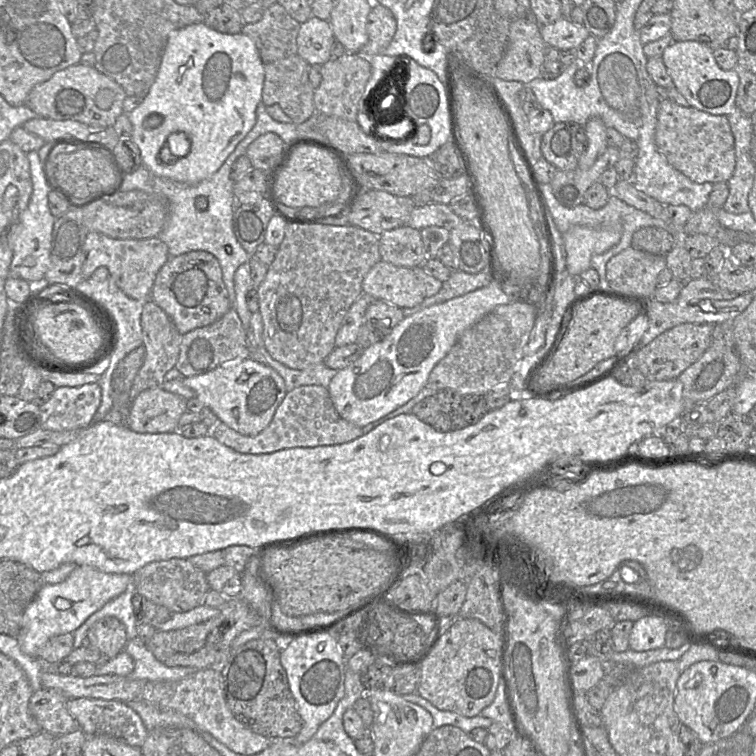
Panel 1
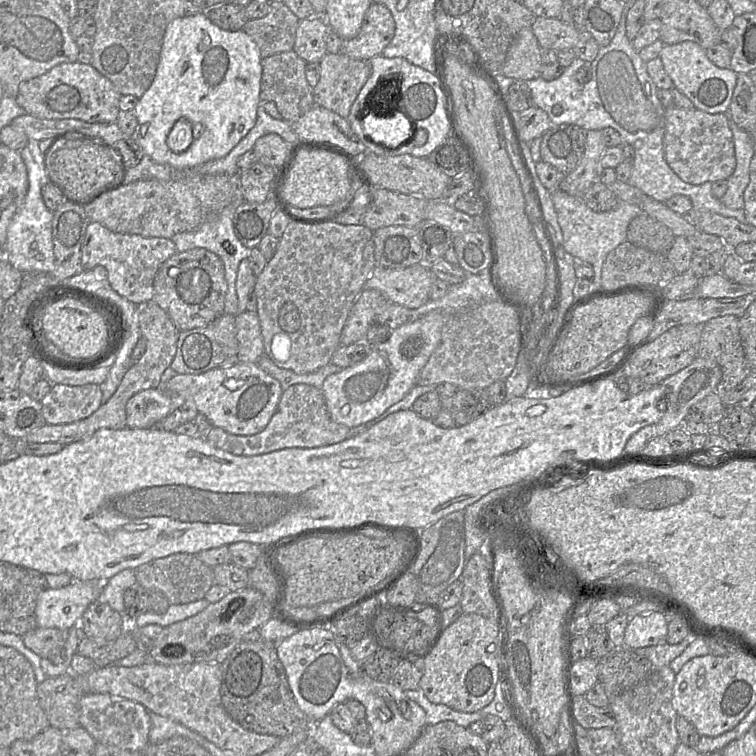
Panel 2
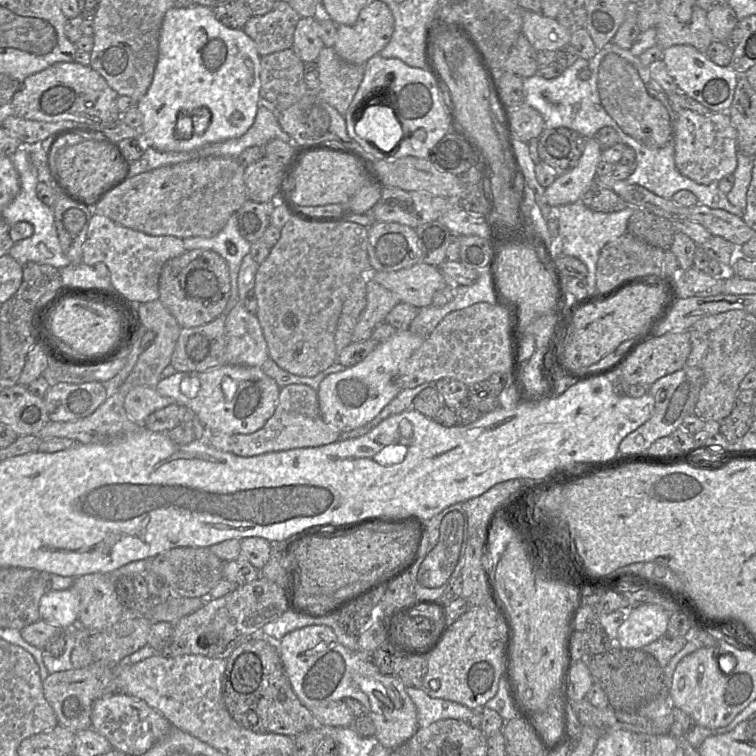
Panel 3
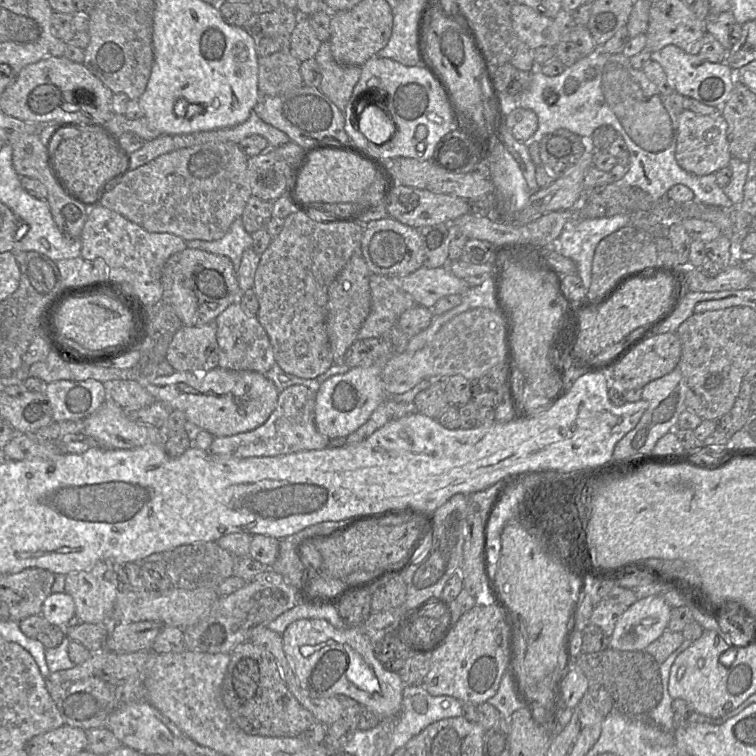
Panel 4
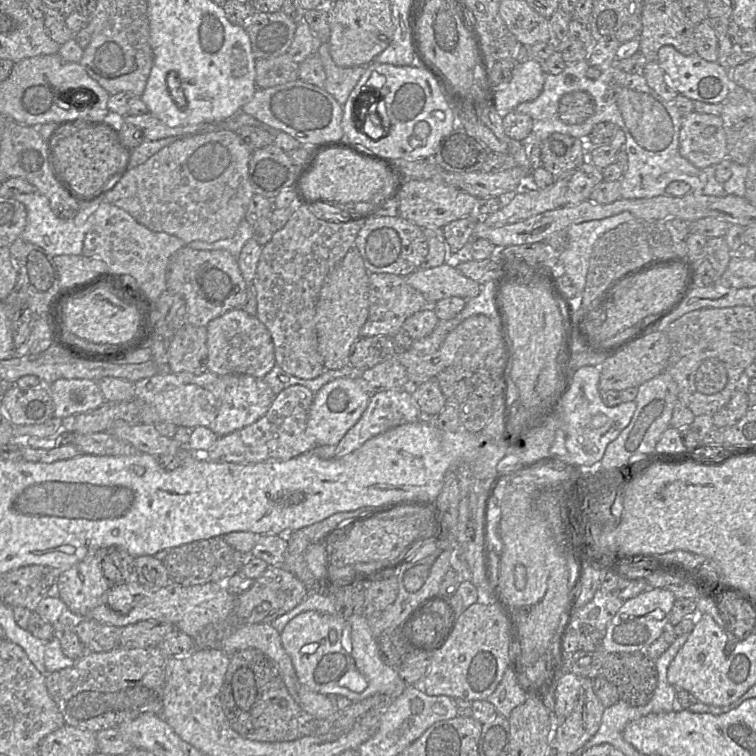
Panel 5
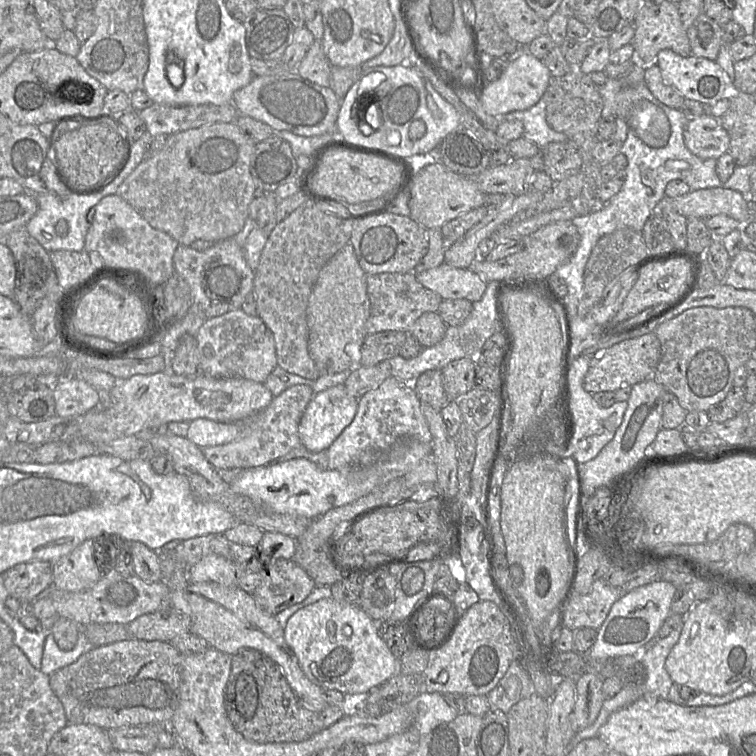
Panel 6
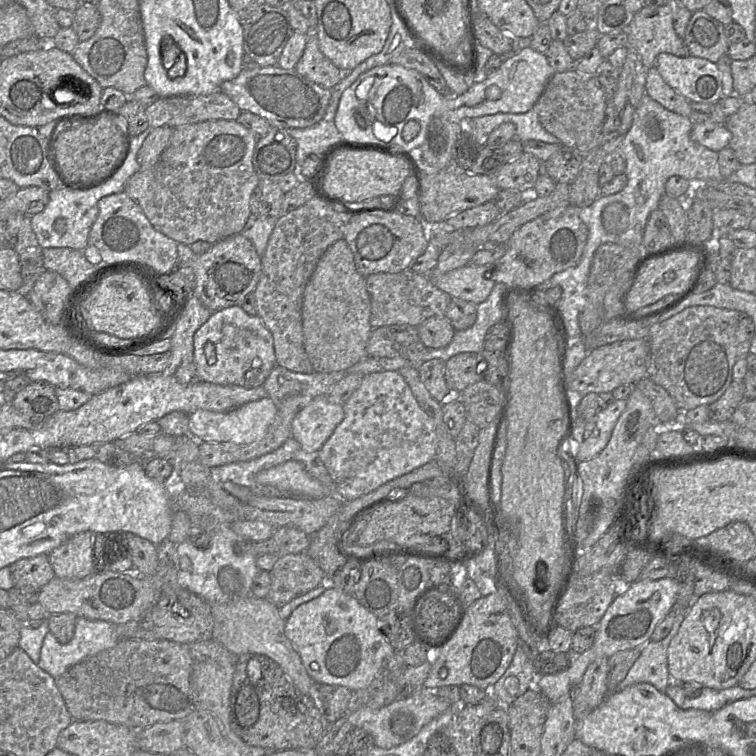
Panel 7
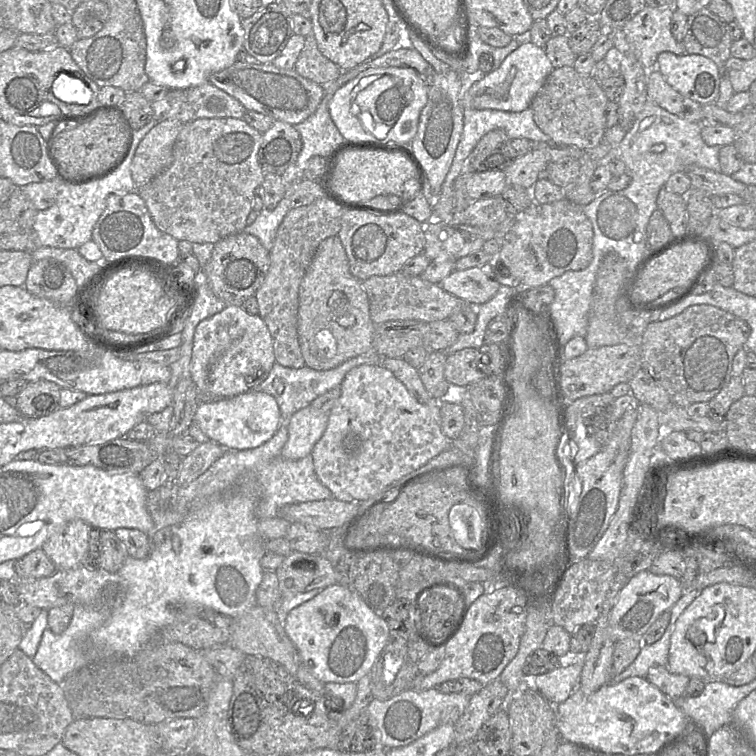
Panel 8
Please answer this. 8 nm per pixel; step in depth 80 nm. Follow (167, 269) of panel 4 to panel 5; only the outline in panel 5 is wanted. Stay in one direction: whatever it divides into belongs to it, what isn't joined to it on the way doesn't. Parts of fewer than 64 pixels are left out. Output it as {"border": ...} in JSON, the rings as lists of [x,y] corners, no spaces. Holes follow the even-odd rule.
{"border":[[[185,245],[174,252],[168,261],[166,289],[184,299],[186,322],[193,326],[206,327],[210,321],[226,312],[236,308],[241,309],[249,286],[241,274],[238,260],[227,250],[195,250]]]}

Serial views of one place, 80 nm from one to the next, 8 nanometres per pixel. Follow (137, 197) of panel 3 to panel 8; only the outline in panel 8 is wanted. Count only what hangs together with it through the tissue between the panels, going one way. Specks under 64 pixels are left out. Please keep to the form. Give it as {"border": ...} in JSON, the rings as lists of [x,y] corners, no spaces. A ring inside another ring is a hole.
{"border":[[[206,118],[183,124],[173,145],[170,166],[135,190],[144,200],[157,228],[178,241],[191,243],[215,244],[229,235],[243,232],[252,211],[254,189],[261,185],[264,177],[258,162],[261,135],[243,119]]]}

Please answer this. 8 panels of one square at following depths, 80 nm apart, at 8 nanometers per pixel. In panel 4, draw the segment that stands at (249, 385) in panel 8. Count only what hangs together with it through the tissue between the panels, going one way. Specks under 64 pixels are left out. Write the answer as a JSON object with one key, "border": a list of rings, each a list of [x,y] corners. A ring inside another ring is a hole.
{"border":[[[239,302],[228,306],[216,319],[216,337],[219,347],[218,367],[233,371],[255,371],[265,374],[276,362],[273,348],[257,315],[248,314]]]}

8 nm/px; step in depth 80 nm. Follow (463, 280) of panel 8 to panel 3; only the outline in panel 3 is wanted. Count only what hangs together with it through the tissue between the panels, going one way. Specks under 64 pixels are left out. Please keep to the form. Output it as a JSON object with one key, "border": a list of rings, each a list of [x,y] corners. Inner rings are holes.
{"border":[[[422,262],[394,272],[369,271],[369,278],[417,308],[431,306],[435,292],[447,286],[437,267]]]}

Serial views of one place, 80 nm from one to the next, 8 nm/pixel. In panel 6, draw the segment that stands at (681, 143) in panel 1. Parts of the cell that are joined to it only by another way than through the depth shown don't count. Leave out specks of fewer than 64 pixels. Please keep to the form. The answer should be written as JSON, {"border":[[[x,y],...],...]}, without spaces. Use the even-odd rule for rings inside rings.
{"border":[[[709,115],[689,120],[683,132],[686,148],[701,159],[715,159],[729,151],[730,136],[719,119]]]}

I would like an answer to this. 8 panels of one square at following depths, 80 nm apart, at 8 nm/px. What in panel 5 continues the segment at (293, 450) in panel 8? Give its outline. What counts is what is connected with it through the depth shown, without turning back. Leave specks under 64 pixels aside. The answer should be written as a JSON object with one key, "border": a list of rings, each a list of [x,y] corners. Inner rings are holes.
{"border":[[[360,375],[338,378],[327,383],[314,395],[307,419],[307,434],[316,439],[318,446],[336,446],[348,430],[358,422],[369,400],[370,395],[366,392],[366,382]]]}

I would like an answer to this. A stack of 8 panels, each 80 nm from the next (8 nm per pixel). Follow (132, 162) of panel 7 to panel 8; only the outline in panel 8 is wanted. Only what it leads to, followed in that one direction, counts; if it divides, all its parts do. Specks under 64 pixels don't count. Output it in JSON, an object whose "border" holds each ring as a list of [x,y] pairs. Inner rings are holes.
{"border":[[[152,119],[145,126],[134,130],[128,154],[121,166],[111,175],[84,185],[59,185],[55,203],[48,209],[37,212],[33,231],[38,245],[64,249],[77,249],[92,239],[93,228],[106,208],[106,199],[110,194],[129,193],[136,190],[131,177],[131,162],[135,151],[144,136],[159,122]]]}

